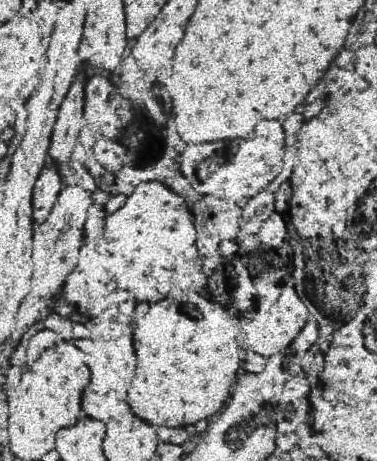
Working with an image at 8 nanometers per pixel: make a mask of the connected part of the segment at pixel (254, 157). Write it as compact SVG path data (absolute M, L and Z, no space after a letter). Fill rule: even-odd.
M277 120L257 122L249 140L221 140L221 142L203 142L189 144L179 156L181 174L193 184L201 196L221 198L227 202L249 200L259 194L265 186L275 182L281 172L283 160L283 130Z

